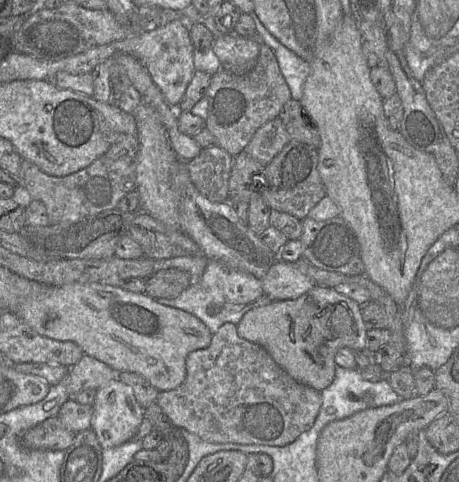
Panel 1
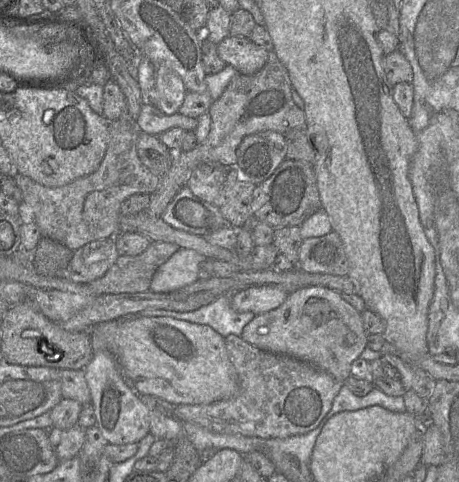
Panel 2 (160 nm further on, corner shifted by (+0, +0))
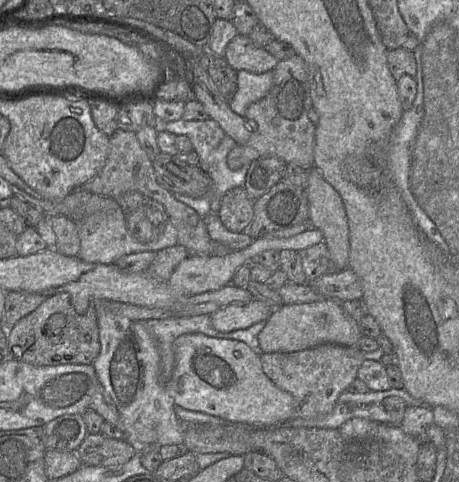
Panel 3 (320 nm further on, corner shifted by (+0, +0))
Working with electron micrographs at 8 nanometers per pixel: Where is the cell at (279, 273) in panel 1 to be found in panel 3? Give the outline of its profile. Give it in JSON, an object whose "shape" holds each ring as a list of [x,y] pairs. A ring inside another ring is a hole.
{"shape":[[[253,299],[249,303],[233,303],[220,308],[210,315],[212,326],[219,332],[246,329],[262,320],[267,320],[275,311],[262,300]]]}

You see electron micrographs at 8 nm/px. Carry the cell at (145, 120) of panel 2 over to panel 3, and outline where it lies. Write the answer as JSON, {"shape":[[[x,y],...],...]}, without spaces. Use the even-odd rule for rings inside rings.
{"shape":[[[157,118],[155,128],[158,132],[167,131],[175,136],[187,136],[191,140],[194,150],[199,156],[199,166],[205,172],[208,171],[209,157],[226,137],[220,125],[210,118],[199,121],[179,119],[170,122],[165,122]]]}

